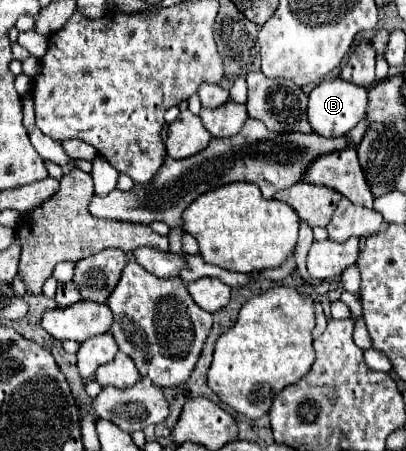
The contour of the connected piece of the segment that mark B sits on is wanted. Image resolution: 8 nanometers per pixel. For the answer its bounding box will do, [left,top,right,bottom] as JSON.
[307,78,367,138]

